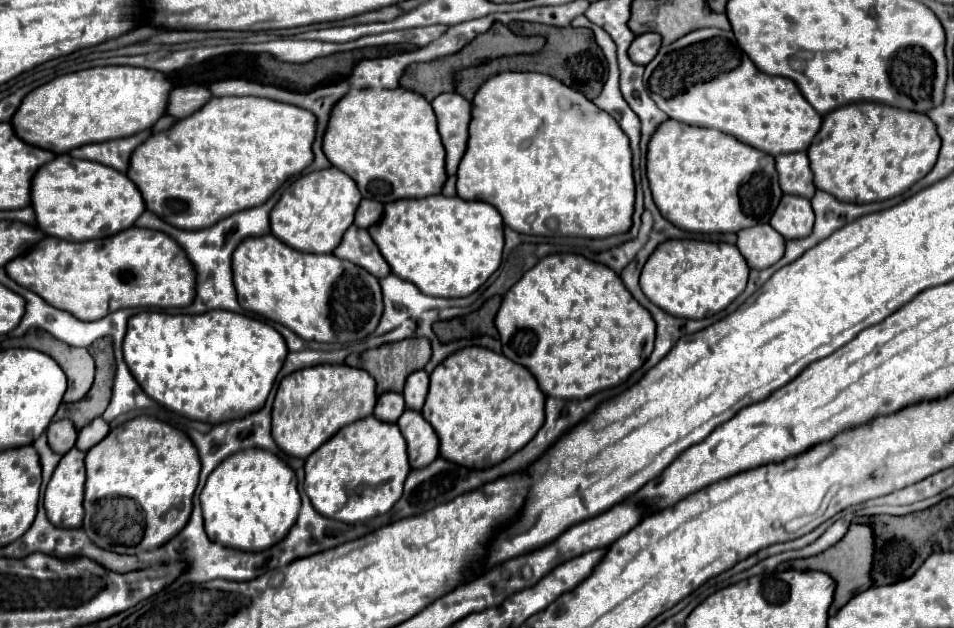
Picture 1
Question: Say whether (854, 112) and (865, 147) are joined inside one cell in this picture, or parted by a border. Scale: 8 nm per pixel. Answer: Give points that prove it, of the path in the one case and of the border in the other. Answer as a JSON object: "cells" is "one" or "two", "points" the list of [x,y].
{"cells":"one","points":[[859,128]]}

